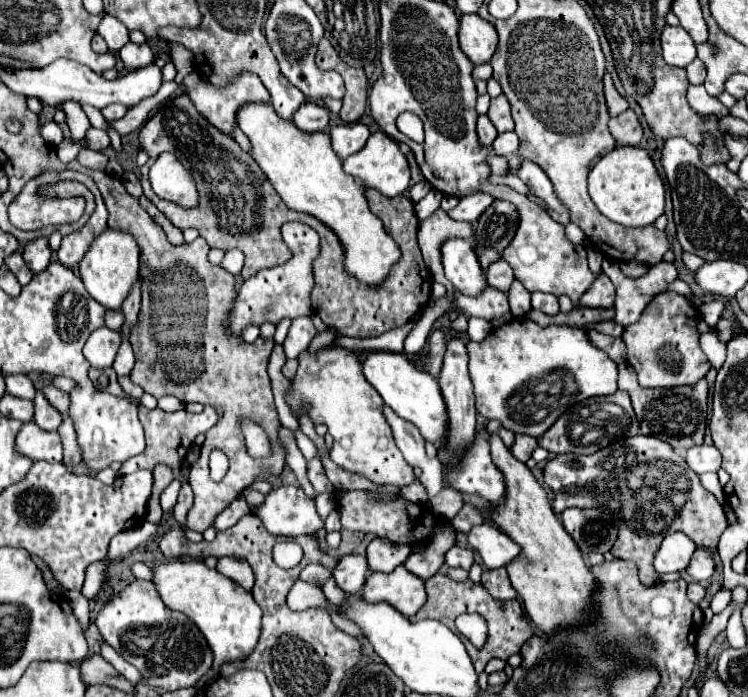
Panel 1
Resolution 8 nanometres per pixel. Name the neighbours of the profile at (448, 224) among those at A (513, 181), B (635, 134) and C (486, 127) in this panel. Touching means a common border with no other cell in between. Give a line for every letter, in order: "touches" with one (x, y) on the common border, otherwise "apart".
A: apart
B: apart
C: apart

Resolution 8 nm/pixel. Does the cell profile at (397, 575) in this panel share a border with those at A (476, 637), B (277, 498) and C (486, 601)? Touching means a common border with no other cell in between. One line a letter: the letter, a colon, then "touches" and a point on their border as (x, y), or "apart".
A: apart
B: apart
C: touches (426, 598)

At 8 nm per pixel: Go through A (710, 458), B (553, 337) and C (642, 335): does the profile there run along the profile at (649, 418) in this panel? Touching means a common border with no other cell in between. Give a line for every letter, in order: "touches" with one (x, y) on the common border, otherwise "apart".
A: touches (693, 445)
B: touches (617, 376)
C: touches (657, 387)

